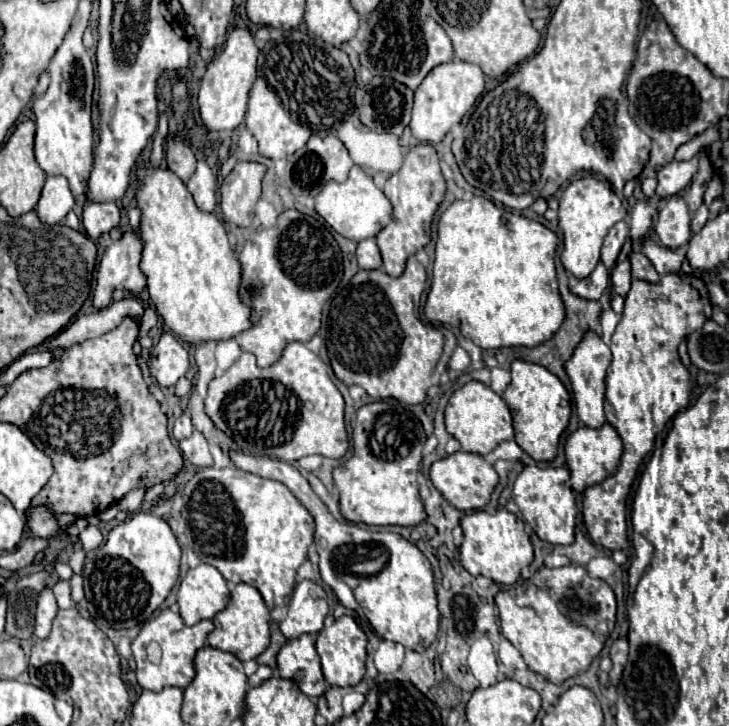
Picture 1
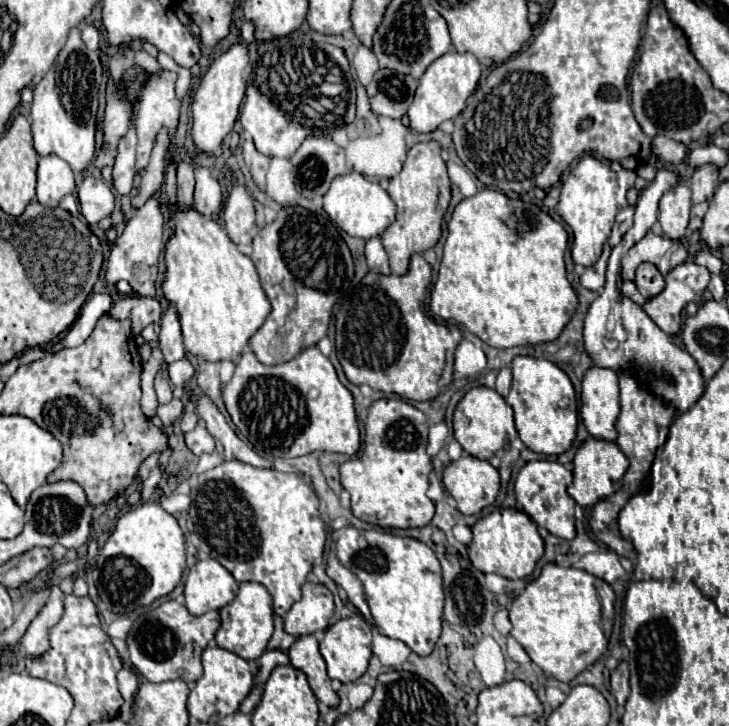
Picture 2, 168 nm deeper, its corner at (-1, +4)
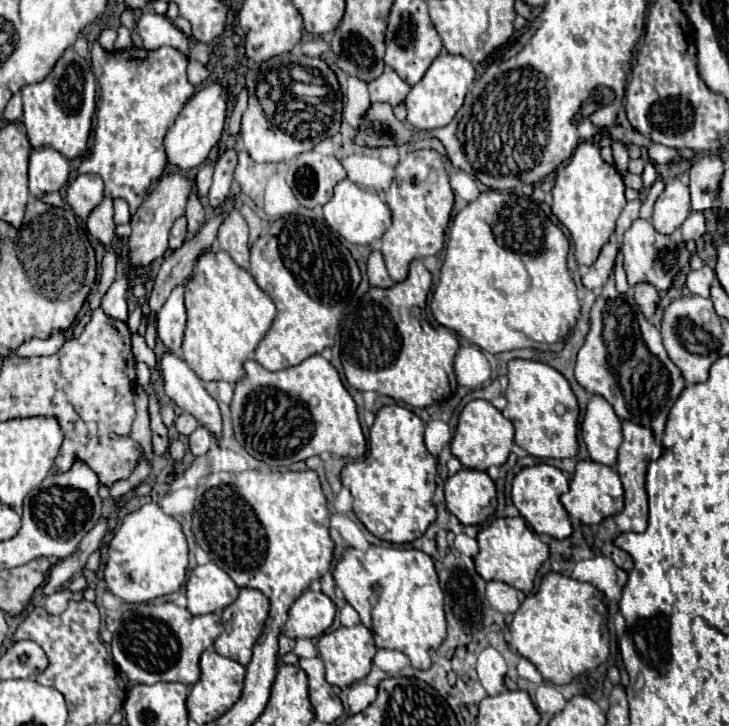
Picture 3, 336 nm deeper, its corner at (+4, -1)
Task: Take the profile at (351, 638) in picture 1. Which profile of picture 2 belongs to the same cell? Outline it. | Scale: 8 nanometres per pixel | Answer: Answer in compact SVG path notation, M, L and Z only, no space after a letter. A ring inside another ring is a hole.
M358 616L338 620L326 628L326 636L320 642L328 676L344 684L356 682L366 672L372 656L372 630L366 634L358 622Z

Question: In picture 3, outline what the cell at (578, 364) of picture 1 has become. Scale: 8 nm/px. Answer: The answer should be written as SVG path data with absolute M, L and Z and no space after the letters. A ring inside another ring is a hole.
M591 395L581 423L581 435L593 461L613 467L617 463L617 449L623 441L621 421L615 417L611 403L599 395Z

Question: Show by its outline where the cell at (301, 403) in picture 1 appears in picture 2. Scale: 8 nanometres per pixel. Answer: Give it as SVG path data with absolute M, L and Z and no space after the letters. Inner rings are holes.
M316 346L278 366L264 366L252 352L244 352L222 398L232 422L264 458L296 458L318 450L352 456L360 450L354 398Z

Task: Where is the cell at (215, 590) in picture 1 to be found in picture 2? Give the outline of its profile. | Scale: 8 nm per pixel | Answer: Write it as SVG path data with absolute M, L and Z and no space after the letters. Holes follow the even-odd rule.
M214 558L198 560L186 576L186 608L194 616L202 616L210 610L220 610L230 604L238 594L238 582L234 576Z

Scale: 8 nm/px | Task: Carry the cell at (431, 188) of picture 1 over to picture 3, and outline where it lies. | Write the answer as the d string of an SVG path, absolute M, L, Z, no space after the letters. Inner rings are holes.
M433 149L409 153L395 167L395 179L387 189L387 205L393 213L393 225L381 239L381 253L393 281L405 281L409 263L427 255L437 255L443 249L445 227L453 209L453 191L449 187L443 157Z

